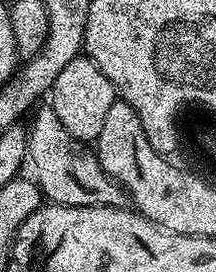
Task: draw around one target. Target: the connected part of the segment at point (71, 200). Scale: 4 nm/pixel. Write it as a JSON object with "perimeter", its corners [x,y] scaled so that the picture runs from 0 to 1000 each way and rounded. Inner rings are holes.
{"perimeter":[[[236,397],[176,401],[139,419],[144,460],[120,463],[125,574],[139,618],[162,618],[153,651],[204,728],[264,754],[583,757],[588,713],[468,614],[444,551],[417,529],[338,511]]]}

